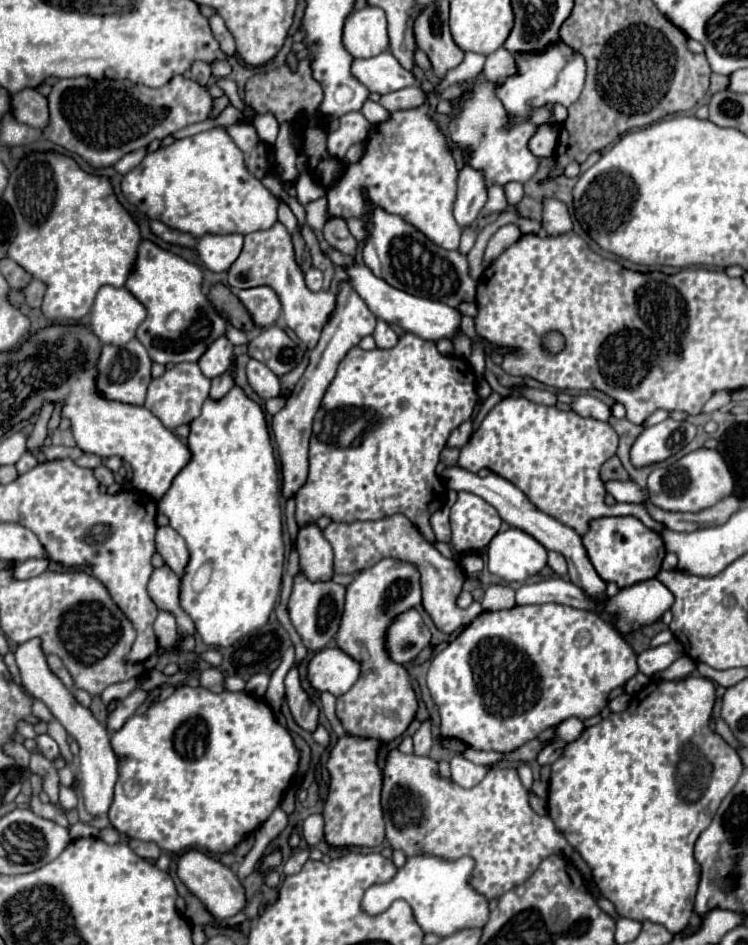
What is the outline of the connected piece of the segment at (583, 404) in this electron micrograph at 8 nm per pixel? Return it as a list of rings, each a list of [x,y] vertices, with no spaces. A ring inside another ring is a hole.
[[[576,395],[570,403],[570,409],[580,417],[592,417],[598,421],[608,421],[610,417],[610,407],[592,395]]]

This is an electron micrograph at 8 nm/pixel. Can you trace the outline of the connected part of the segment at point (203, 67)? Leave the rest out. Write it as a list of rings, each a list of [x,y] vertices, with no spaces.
[[[194,61],[194,65],[192,65],[192,79],[194,81],[198,81],[200,85],[206,85],[208,83],[208,79],[210,79],[210,65],[206,63],[206,61]]]

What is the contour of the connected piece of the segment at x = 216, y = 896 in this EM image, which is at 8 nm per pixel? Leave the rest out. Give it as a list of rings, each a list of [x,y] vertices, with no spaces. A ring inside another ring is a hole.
[[[186,851],[178,859],[178,877],[186,883],[192,895],[196,895],[214,921],[222,921],[228,917],[234,917],[242,909],[246,909],[246,895],[240,879],[230,867],[224,867],[220,861],[208,857],[202,851]]]

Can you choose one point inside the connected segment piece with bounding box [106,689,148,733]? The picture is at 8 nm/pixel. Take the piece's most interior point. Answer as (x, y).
(125, 709)

